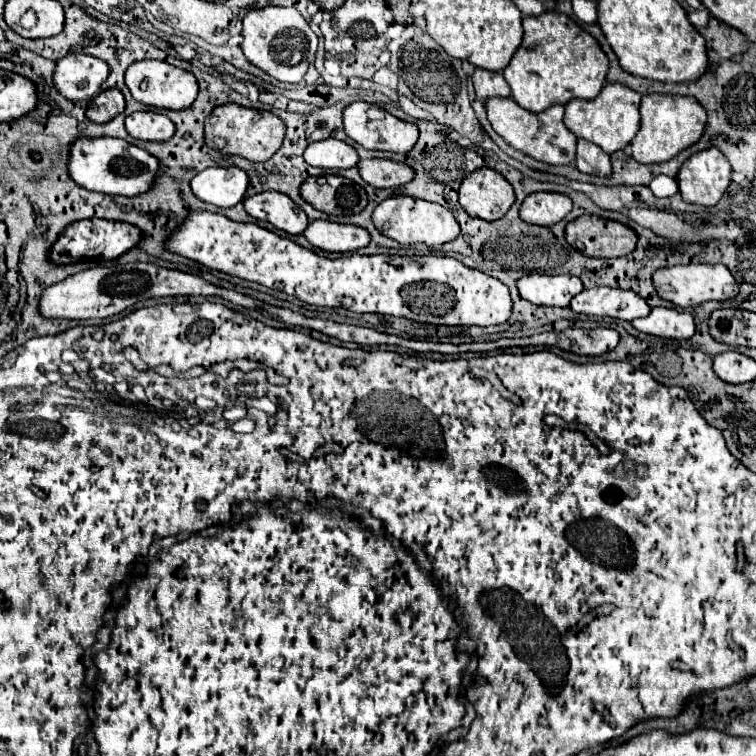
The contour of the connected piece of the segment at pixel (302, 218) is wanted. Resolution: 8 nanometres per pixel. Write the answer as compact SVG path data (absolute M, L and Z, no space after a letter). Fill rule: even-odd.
M257 193L247 197L243 205L253 219L269 221L273 227L289 235L301 235L309 223L305 211L299 209L285 193Z

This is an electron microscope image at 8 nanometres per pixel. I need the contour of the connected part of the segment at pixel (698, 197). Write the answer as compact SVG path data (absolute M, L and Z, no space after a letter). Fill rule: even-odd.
M705 149L683 163L677 183L687 203L713 207L731 183L731 165L719 149Z

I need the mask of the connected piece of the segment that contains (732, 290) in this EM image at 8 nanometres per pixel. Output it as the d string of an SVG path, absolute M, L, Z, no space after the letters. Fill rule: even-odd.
M691 263L691 265L675 265L675 267L663 267L653 273L653 285L661 299L671 301L679 307L695 307L705 301L725 301L733 299L739 293L739 285L729 273L729 269L721 263L717 265L703 265L703 263Z

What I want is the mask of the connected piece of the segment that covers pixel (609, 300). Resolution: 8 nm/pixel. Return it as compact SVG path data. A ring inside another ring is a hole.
M591 287L583 289L571 299L569 305L575 313L585 315L609 315L625 321L633 321L637 317L647 317L651 307L633 291L609 289L609 287Z

